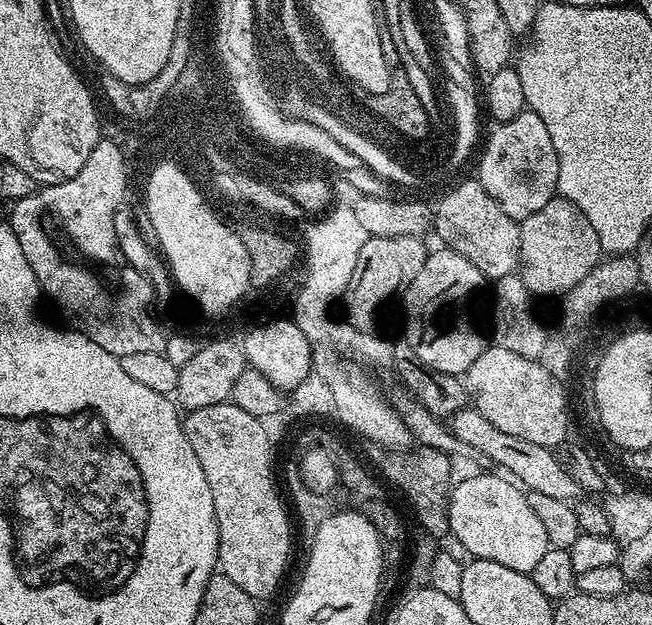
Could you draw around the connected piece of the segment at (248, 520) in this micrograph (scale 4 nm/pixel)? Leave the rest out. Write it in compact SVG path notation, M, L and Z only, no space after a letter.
M231 402L202 406L188 412L182 423L190 447L194 454L198 454L198 466L202 466L206 482L210 482L210 498L214 498L214 514L218 522L219 571L257 602L264 602L267 596L275 594L288 564L288 551L292 548L292 528L288 525L290 512L288 508L284 509L285 497L280 497L276 489L277 469L276 472L272 469L274 441L267 437L261 417L246 414L246 410L238 410L238 406Z

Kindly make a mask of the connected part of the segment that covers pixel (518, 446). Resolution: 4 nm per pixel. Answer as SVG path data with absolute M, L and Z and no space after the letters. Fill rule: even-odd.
M465 406L450 420L450 427L456 437L466 446L474 446L486 458L490 458L497 469L503 470L517 485L523 486L528 492L547 494L549 498L562 498L569 502L575 501L578 496L577 484L562 470L562 466L555 461L555 454L551 448L543 448L535 442L506 434L491 424L489 419L484 418L472 406ZM525 484L525 485L524 485Z

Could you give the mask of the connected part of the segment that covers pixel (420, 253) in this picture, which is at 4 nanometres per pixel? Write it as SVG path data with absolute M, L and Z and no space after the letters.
M369 236L362 250L358 254L358 266L352 275L352 283L348 288L348 316L347 323L360 331L375 333L377 331L376 323L384 316L384 311L388 308L388 303L399 294L400 291L411 289L414 278L418 278L418 270L426 262L430 251L429 245L424 245L425 241L418 236L399 236L398 238L378 238Z

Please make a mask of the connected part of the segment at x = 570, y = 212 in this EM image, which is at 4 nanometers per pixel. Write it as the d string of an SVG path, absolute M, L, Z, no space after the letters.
M559 194L553 196L550 202L546 202L546 206L542 206L542 210L537 210L535 214L530 214L530 218L519 221L519 225L520 266L518 275L522 278L522 282L526 282L532 295L537 298L563 297L564 293L578 286L582 278L586 278L586 274L590 274L590 270L594 270L594 266L602 259L602 249L594 226L590 226L586 214L582 214L582 210L578 210L578 206L574 206L574 202L570 202L565 196Z

